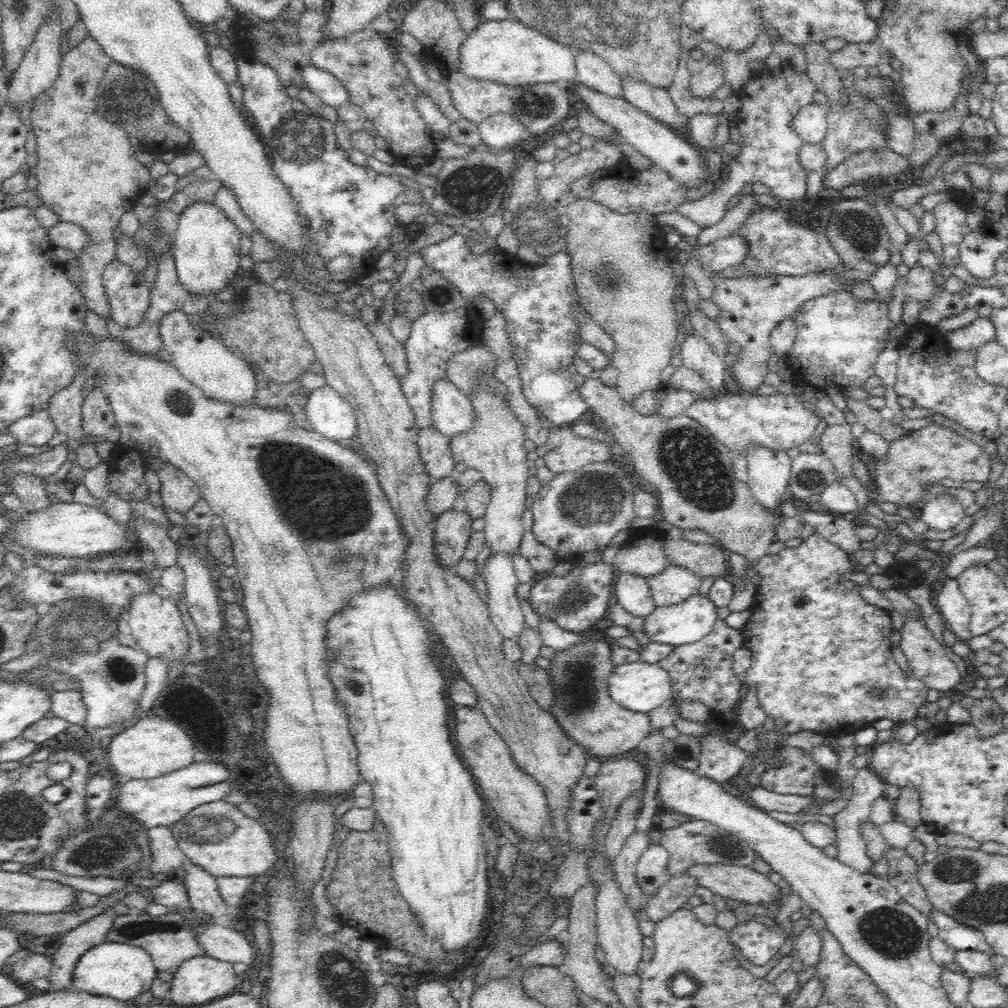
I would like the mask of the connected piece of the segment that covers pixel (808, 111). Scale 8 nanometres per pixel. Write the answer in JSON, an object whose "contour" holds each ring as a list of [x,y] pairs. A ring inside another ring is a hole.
{"contour":[[[812,102],[803,106],[792,122],[803,143],[821,144],[827,133],[828,105]]]}

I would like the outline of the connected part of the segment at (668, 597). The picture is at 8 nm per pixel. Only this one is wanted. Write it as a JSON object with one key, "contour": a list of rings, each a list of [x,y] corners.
{"contour":[[[668,565],[660,574],[647,579],[657,607],[672,606],[698,594],[701,580],[691,570],[674,565]]]}

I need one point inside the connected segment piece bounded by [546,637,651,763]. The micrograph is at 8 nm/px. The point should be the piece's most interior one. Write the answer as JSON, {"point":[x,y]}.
{"point":[583,707]}

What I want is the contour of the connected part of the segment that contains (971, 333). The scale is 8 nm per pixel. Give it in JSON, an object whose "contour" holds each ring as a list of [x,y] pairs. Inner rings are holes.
{"contour":[[[978,317],[968,326],[945,333],[949,350],[969,351],[995,341],[995,326],[991,320]]]}

